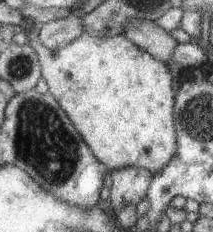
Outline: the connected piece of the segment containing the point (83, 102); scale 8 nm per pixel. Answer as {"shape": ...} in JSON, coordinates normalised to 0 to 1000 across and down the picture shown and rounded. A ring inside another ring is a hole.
{"shape":[[[108,78],[99,95],[99,134],[108,134],[117,159],[127,159],[127,190],[174,233],[178,267],[188,280],[188,332],[211,349],[225,397],[268,431],[268,444],[286,457],[286,470],[315,491],[315,504],[333,517],[343,547],[371,569],[380,599],[418,629],[427,659],[498,720],[502,733],[545,733],[596,716],[643,716],[685,733],[700,733],[714,754],[732,750],[779,694],[803,677],[803,664],[822,642],[822,543],[817,543],[817,409],[826,405],[803,379],[803,336],[770,272],[756,272],[742,254],[728,254],[714,237],[700,237],[667,203],[634,194],[577,138],[535,155],[432,155],[394,134],[371,159],[357,159],[343,177],[315,185],[277,211],[216,207],[178,164],[178,134],[188,125],[188,99],[174,99],[146,78]]]}

